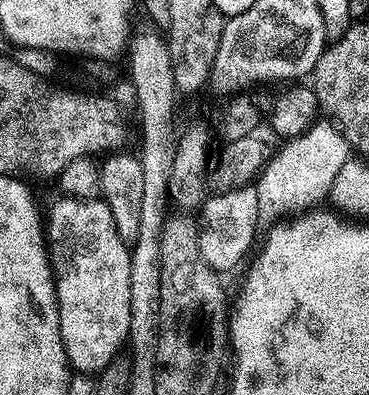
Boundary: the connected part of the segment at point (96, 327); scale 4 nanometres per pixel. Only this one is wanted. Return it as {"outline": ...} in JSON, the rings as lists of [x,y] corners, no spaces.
{"outline":[[[59,198],[46,214],[46,247],[56,281],[56,305],[60,311],[60,333],[69,365],[80,374],[99,374],[108,363],[121,355],[130,330],[129,245],[119,237],[114,217],[104,200]]]}

